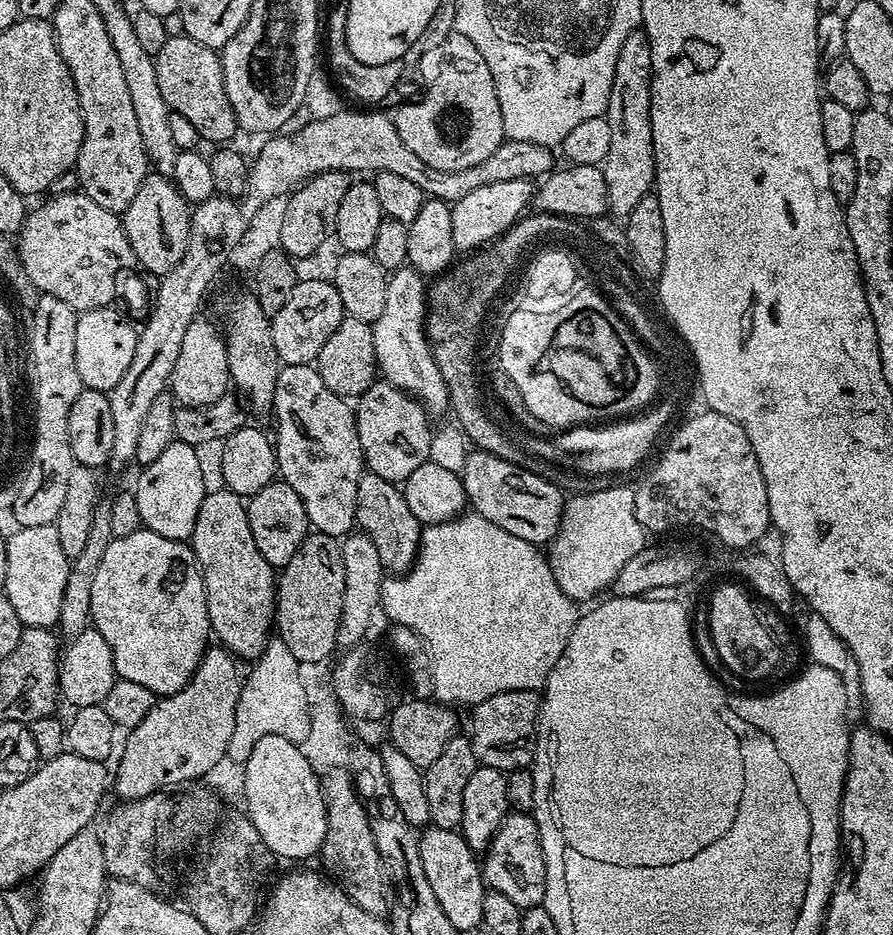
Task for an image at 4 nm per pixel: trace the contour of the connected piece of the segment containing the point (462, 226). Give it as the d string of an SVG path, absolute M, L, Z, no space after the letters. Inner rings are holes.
M510 180L490 182L451 205L452 225L454 226L454 246L457 253L471 254L499 240L517 220L525 215L527 204L534 200L532 180Z

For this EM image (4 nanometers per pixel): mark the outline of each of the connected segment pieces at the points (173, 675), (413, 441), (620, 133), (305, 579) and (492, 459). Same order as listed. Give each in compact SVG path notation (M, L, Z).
M147 530L113 538L106 547L98 572L94 574L94 584L90 588L90 612L91 623L110 645L117 677L146 686L146 690L158 698L186 687L210 647L212 623L206 610L204 579L195 554L183 540L162 538L162 534Z
M387 382L371 384L355 401L356 429L364 455L364 467L369 472L399 485L418 466L430 458L433 425L428 425L429 413L419 400Z
M637 30L629 34L626 42L622 42L622 50L618 50L618 62L614 66L614 82L610 90L610 102L608 103L608 111L606 119L610 126L610 154L606 154L603 162L604 177L606 178L606 186L608 187L608 206L614 213L617 212L620 218L627 217L630 210L634 210L634 206L638 206L638 202L642 202L642 198L649 195L653 191L656 182L656 151L654 150L654 142L652 141L652 127L650 126L650 94L652 93L652 55L650 54L650 42L648 36L643 30Z
M313 531L298 546L294 558L279 573L276 582L275 631L302 666L320 664L338 648L338 622L342 618L342 590L346 573L342 567L341 541Z
M472 450L469 451L464 470L460 473L460 481L464 483L464 499L471 511L486 518L486 522L494 522L494 526L502 526L502 530L517 538L526 538L526 542L531 544L551 545L560 528L566 503L565 493L551 480L545 480L538 473L514 462L506 462L506 458Z

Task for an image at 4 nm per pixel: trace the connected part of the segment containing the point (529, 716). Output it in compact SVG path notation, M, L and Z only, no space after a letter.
M510 690L486 698L486 702L475 705L472 712L472 732L470 739L477 761L485 768L497 768L502 773L513 772L519 768L529 767L536 754L536 718L540 715L541 697L530 690Z

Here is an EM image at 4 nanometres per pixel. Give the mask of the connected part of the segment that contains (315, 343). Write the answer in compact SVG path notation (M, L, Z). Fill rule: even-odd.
M299 281L290 290L290 298L270 317L274 350L278 354L281 365L312 364L318 358L322 346L330 339L330 334L338 330L345 318L342 298L338 298L338 290L326 281Z

